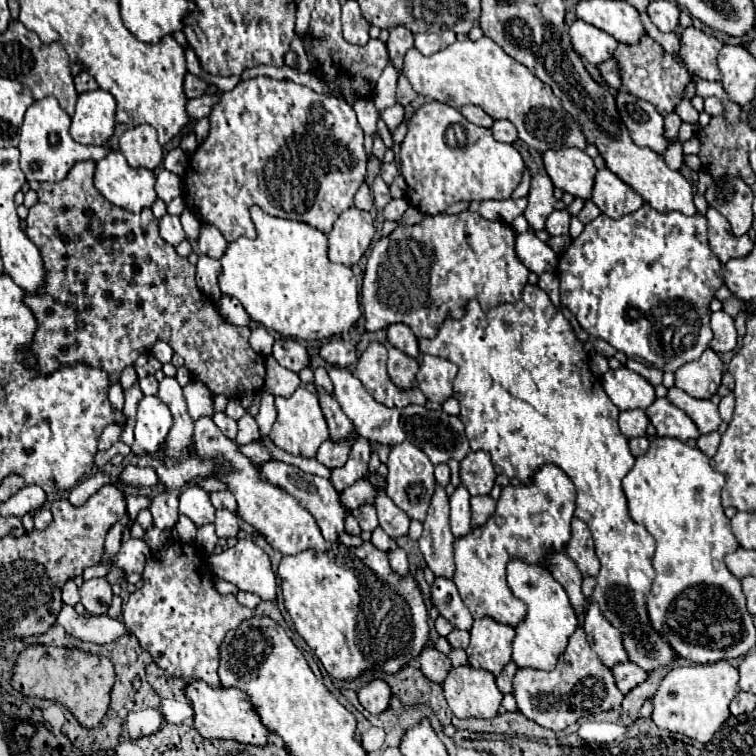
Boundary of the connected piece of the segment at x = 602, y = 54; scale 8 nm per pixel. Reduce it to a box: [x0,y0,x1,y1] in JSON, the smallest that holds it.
[570,19,618,65]

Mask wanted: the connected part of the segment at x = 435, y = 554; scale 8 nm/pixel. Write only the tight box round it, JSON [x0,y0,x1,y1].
[418,485,454,579]

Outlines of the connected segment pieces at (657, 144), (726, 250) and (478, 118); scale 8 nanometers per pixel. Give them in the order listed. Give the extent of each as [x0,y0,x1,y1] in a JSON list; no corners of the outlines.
[[616,91,674,155],[706,207,752,263],[460,105,494,127]]

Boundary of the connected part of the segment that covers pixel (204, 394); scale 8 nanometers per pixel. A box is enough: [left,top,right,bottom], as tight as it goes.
[184,381,216,421]

